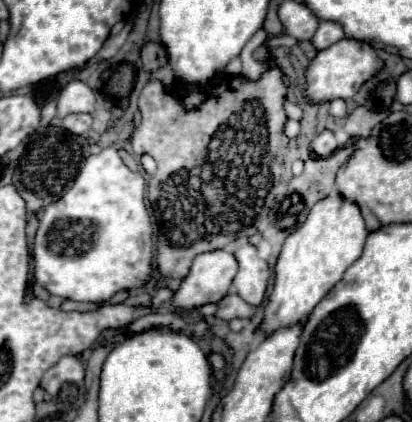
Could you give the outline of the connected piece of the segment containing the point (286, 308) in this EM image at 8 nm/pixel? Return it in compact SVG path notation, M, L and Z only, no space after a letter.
M340 193L320 199L308 213L308 219L288 235L282 253L274 267L276 281L274 293L266 305L264 333L272 333L278 327L292 325L296 321L306 321L310 311L320 303L320 299L342 279L344 271L362 255L368 227L360 215L356 203L348 203Z

